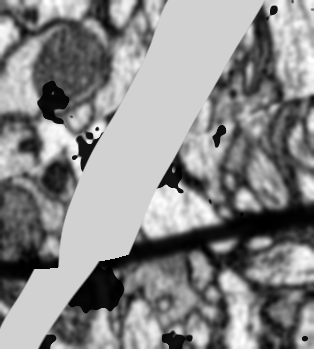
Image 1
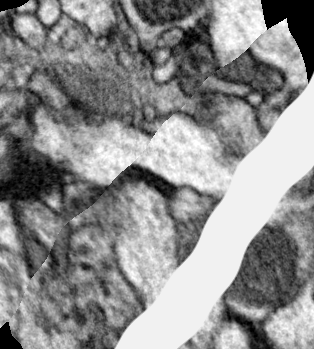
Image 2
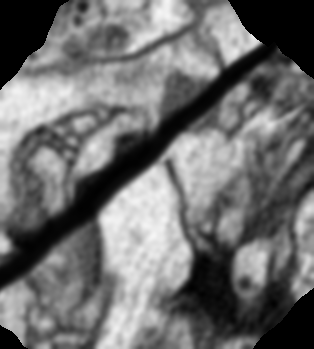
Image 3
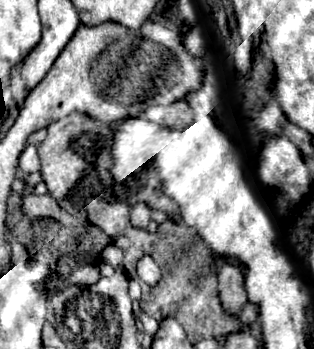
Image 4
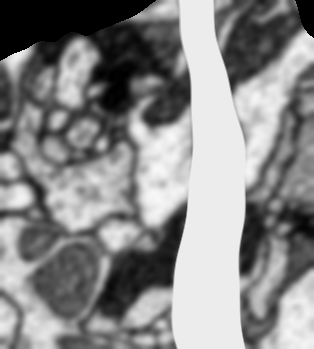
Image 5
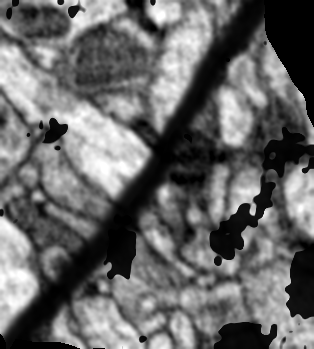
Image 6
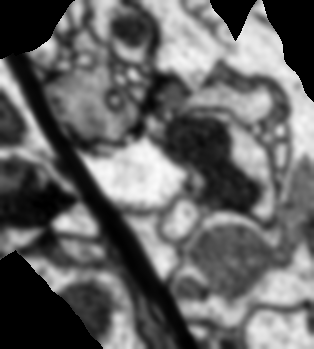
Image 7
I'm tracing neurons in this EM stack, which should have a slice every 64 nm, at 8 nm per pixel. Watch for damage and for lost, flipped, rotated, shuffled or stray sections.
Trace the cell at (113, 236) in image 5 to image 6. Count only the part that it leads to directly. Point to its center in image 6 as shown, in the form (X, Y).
(126, 104)

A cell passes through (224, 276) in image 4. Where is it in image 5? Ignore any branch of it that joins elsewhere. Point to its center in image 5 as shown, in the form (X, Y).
(307, 101)

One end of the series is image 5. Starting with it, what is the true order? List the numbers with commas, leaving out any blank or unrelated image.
5, 7, 3, 4, 1, 2, 6

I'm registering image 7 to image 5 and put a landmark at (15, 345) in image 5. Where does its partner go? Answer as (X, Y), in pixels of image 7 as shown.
(293, 311)

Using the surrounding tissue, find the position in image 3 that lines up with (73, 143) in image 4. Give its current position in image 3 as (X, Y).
(119, 142)

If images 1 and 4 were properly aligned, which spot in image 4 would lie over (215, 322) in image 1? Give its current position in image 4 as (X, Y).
(261, 332)

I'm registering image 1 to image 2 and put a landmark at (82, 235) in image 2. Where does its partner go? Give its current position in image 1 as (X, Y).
(255, 136)

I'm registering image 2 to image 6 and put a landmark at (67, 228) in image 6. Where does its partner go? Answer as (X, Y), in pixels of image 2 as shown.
(224, 77)

